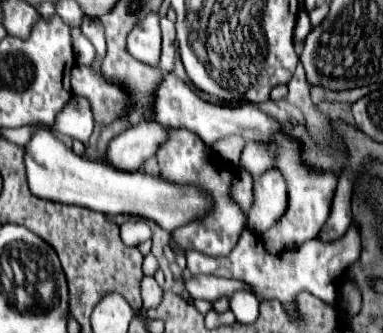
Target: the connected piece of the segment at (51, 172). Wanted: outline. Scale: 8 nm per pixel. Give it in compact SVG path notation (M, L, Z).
M37 130L33 134L31 142L25 146L25 166L29 188L41 198L85 206L109 216L141 216L157 222L169 232L201 218L211 208L209 194L195 186L177 186L145 172L121 172L105 162L87 160L65 148L65 144L49 130Z

